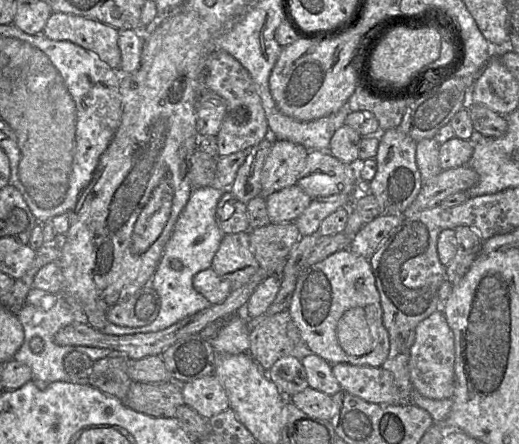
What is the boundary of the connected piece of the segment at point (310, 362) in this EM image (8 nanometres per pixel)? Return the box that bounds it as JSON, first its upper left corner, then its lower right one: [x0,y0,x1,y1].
[301,354,341,396]

